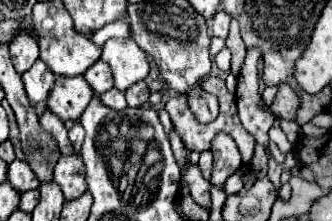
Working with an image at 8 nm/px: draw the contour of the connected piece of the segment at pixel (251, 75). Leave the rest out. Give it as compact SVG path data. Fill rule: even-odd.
M257 48L247 50L247 58L243 62L241 74L239 74L239 84L237 84L237 108L239 108L239 118L241 124L245 126L247 132L255 136L255 140L261 146L267 146L267 132L273 126L273 114L269 110L261 110L261 96L259 96L259 72L257 72L257 62L261 58L261 52Z

